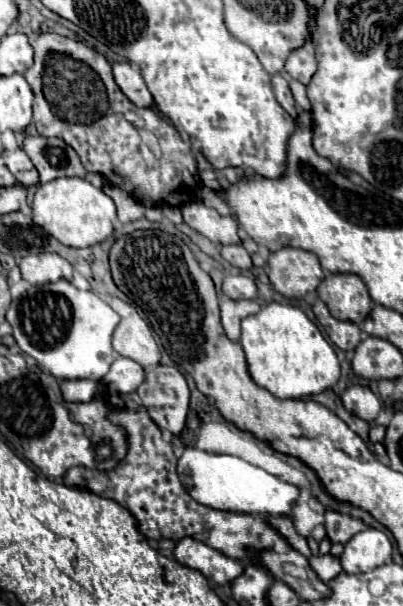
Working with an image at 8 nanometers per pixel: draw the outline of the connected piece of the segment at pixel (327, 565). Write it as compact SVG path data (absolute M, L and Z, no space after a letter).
M325 554L325 556L311 556L309 558L309 564L311 568L317 572L317 576L321 580L333 580L343 568L341 568L341 560L339 556L333 556L333 554Z

